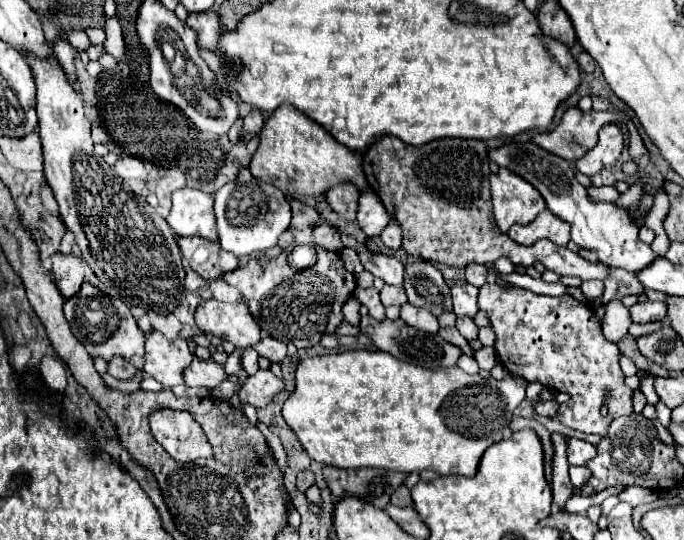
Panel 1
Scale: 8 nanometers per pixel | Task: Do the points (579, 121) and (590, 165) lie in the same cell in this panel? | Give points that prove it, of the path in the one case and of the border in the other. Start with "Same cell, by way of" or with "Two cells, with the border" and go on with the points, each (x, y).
Two cells, with the border (573, 164), (593, 150), (599, 141), (599, 132), (605, 124), (621, 124)

